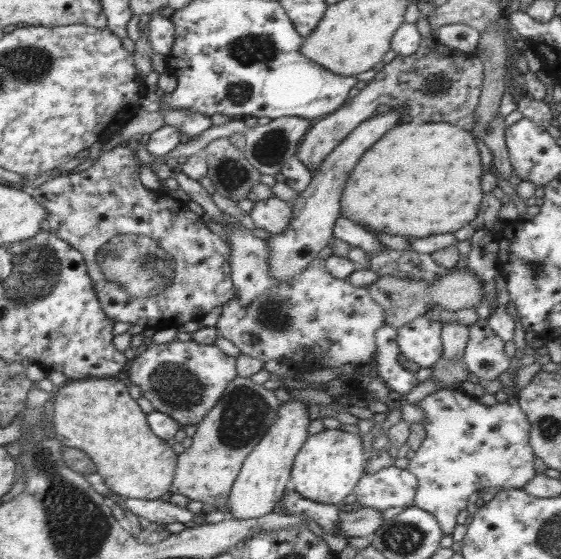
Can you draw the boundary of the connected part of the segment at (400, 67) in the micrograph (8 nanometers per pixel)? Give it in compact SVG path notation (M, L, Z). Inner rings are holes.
M436 29L432 30L433 38L423 38L420 46L415 53L407 56L399 56L392 60L375 74L375 79L368 82L359 95L349 100L348 103L337 109L333 114L329 114L325 119L317 121L311 127L297 149L298 159L307 167L309 172L313 173L317 169L317 165L321 165L349 133L353 132L361 123L369 120L369 117L377 114L379 105L387 105L390 108L397 107L402 113L411 116L414 122L428 123L449 123L472 132L475 128L475 111L480 101L482 83L484 80L483 62L473 52L465 53L457 49L451 49L443 45L436 37Z

